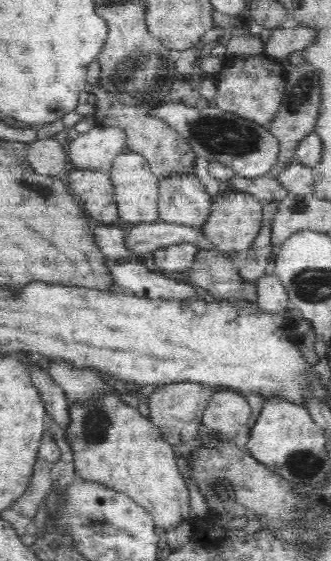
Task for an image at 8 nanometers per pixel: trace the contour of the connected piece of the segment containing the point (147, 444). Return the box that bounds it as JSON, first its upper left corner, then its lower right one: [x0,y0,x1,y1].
[64,391,190,530]

